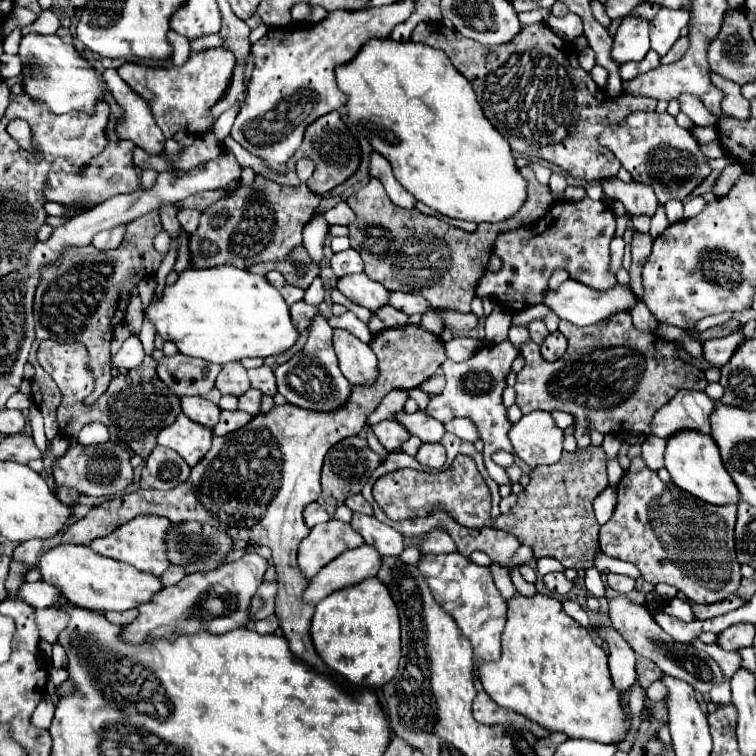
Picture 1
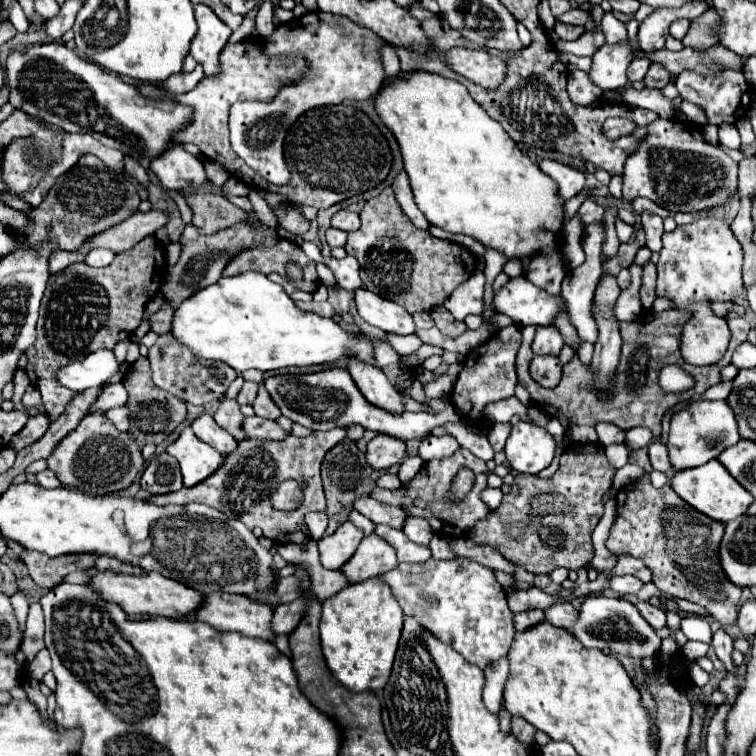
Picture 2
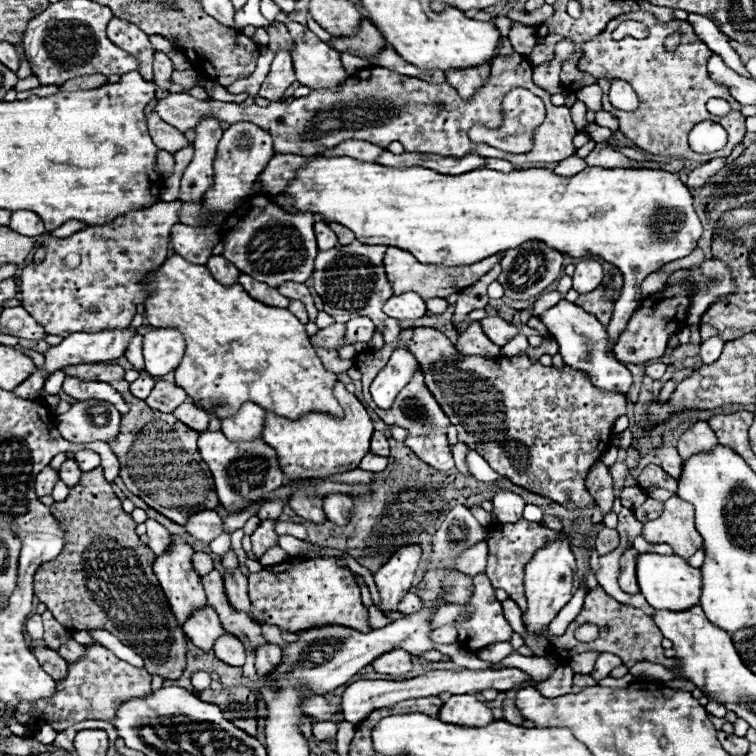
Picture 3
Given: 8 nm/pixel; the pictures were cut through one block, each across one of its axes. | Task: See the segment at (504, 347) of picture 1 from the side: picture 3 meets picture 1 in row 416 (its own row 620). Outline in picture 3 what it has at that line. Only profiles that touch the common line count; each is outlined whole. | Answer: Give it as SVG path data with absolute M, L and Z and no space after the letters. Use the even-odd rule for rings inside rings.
M486 574L474 576L474 594L470 604L476 612L472 618L458 624L458 642L466 650L479 650L496 642L510 642L514 630L504 618L502 604L496 600ZM444 604L442 608L436 610L432 626L440 628L442 624L454 624L454 622L458 622L458 618L460 618L460 606L458 604Z

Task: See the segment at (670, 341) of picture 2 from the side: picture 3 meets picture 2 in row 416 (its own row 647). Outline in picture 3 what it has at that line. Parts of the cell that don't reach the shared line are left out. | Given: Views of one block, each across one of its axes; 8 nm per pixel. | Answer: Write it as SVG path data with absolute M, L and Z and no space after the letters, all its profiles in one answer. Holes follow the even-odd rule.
M598 592L598 600L586 600L582 612L576 616L576 620L568 626L566 634L560 638L552 638L548 632L544 632L542 636L546 636L552 646L558 650L558 658L560 660L570 660L576 654L582 652L612 652L616 656L622 658L622 662L632 668L636 662L656 662L656 664L664 664L664 666L678 666L676 658L666 658L662 654L662 640L664 636L660 634L658 626L654 624L654 620L650 616L646 616L642 610L634 608L634 606L626 606L616 602L614 598L610 598L604 592ZM582 624L598 624L600 626L600 636L594 642L578 642L574 638L574 630Z

